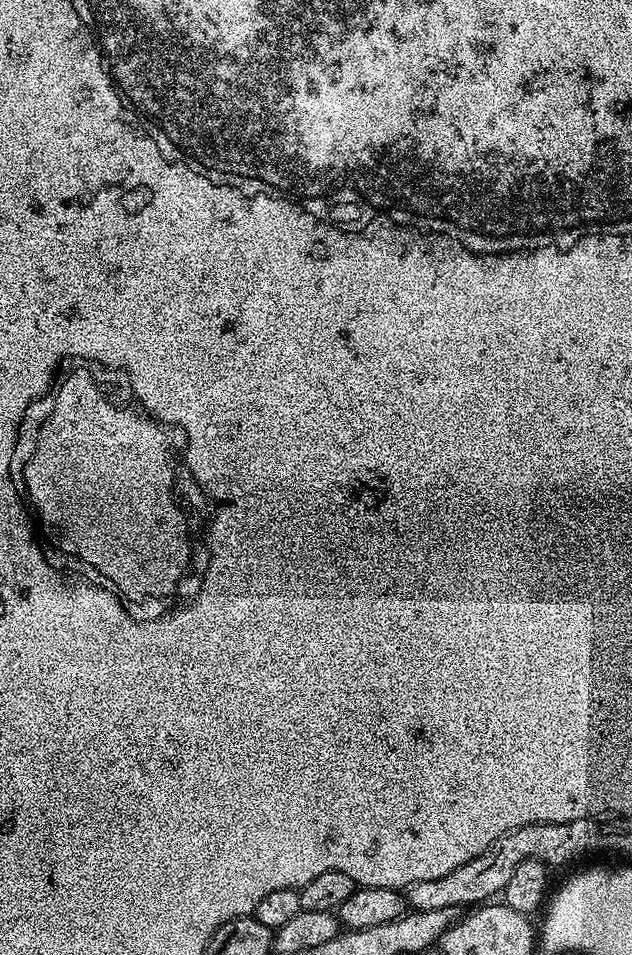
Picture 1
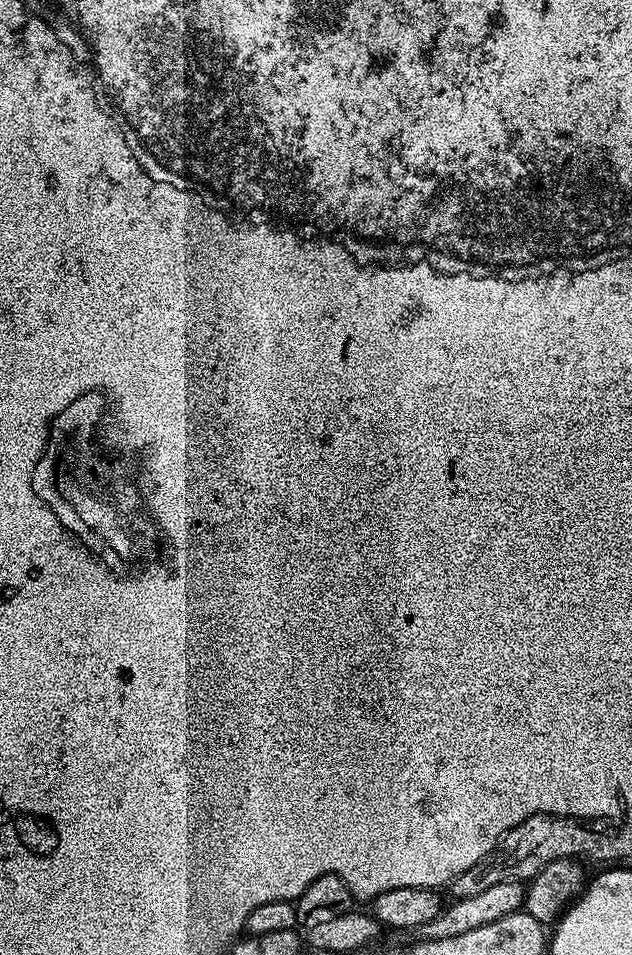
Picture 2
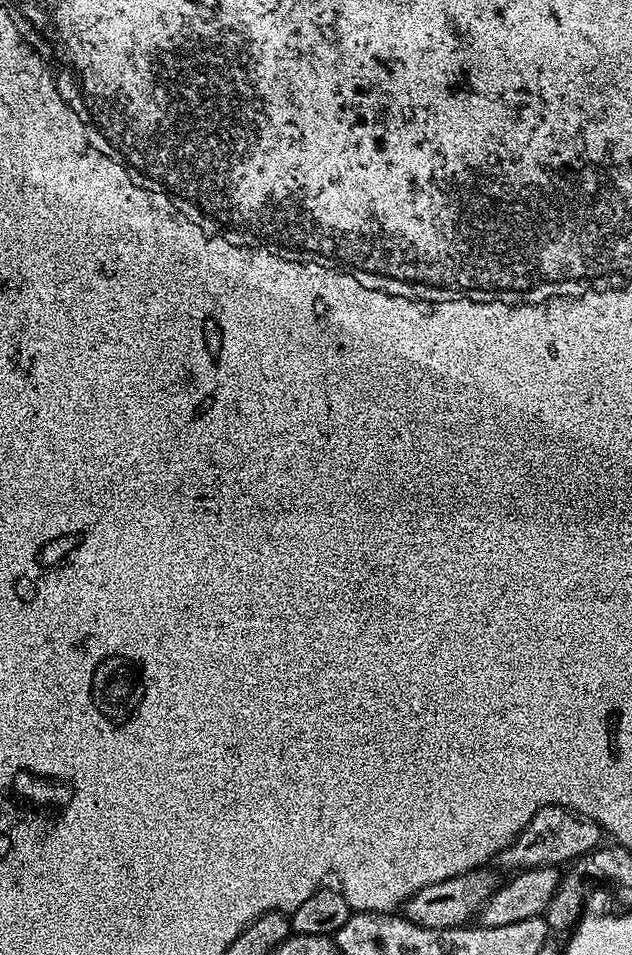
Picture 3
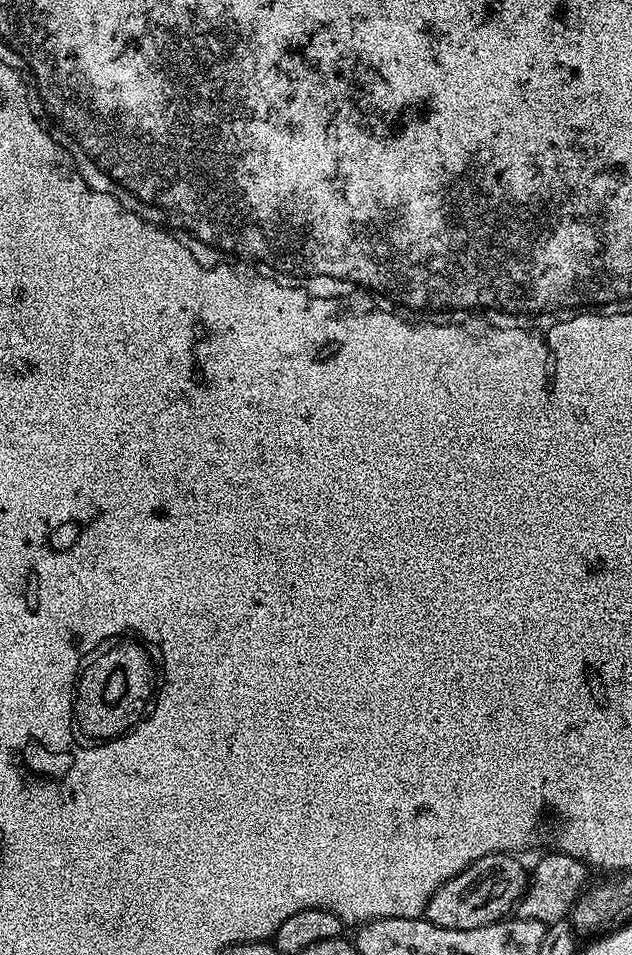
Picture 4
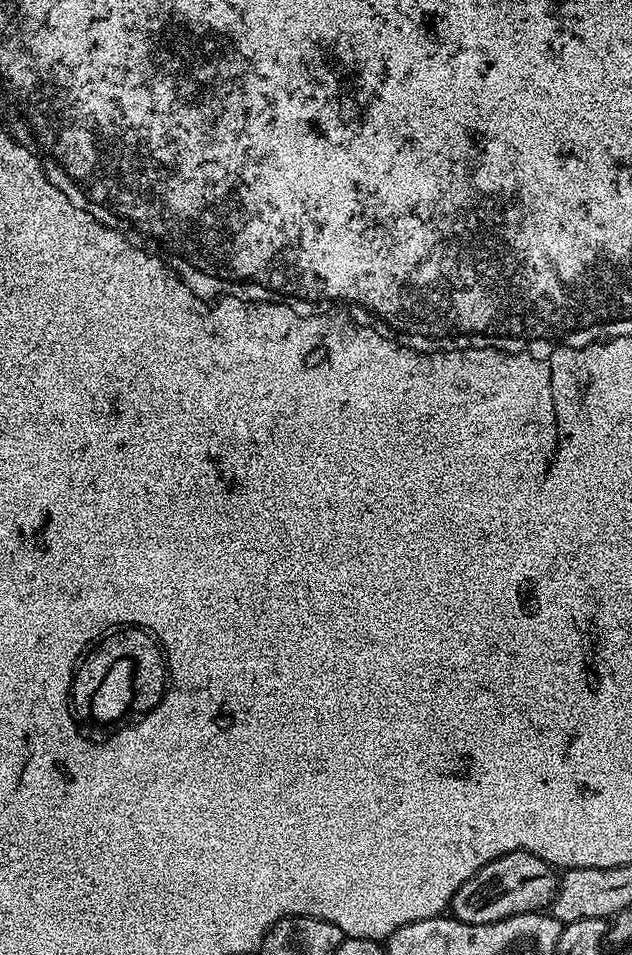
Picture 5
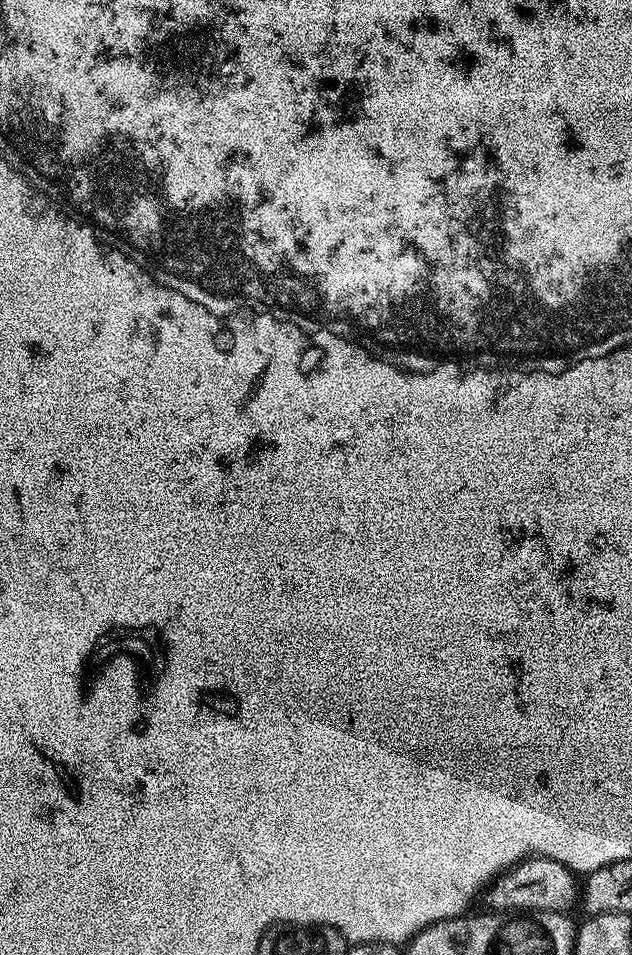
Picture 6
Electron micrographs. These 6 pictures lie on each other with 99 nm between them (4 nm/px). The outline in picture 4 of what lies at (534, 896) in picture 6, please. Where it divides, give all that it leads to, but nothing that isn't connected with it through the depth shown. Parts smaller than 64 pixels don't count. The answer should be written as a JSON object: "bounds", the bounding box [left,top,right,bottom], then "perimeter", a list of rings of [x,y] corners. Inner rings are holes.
{"bounds":[423,852,530,930],"perimeter":[[[495,852],[486,854],[486,858],[478,858],[478,862],[462,870],[462,874],[450,878],[438,886],[438,890],[434,890],[423,919],[446,930],[474,930],[478,926],[495,924],[497,920],[505,919],[528,889],[530,879],[526,868],[524,872],[516,858],[506,852]]]}

